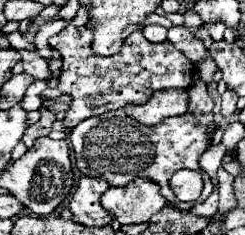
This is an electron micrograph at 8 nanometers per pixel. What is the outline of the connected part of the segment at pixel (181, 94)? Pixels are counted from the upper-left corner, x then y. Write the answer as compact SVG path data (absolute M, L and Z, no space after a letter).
M185 89L157 91L147 103L127 105L123 107L123 111L141 125L153 127L153 123L161 123L163 119L177 117L187 111L187 91Z

